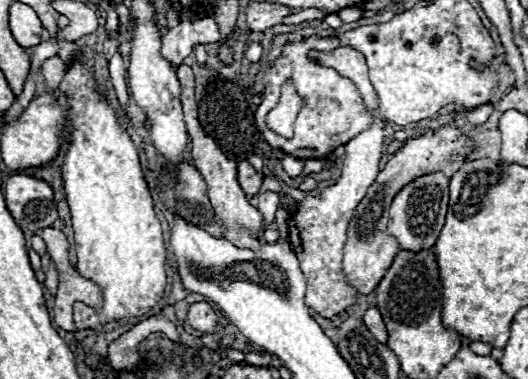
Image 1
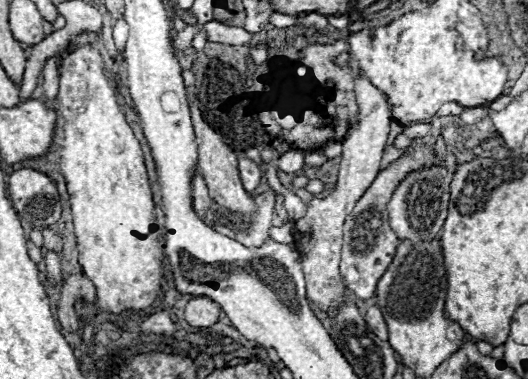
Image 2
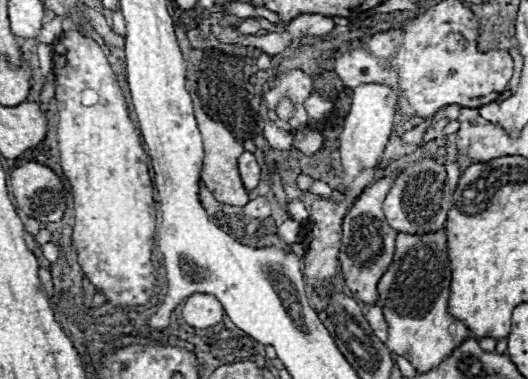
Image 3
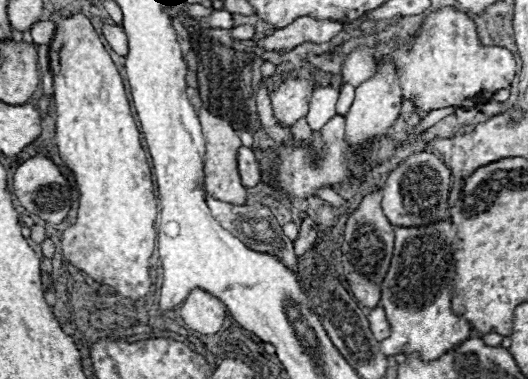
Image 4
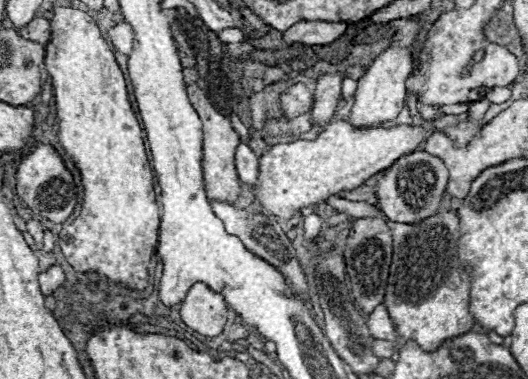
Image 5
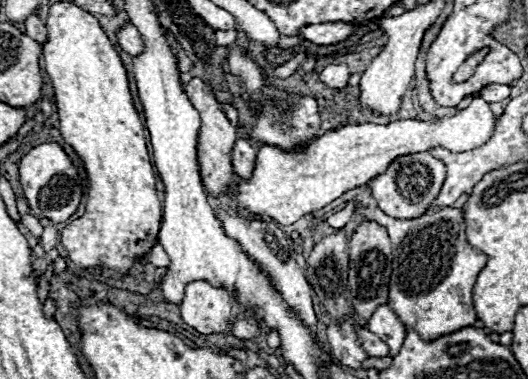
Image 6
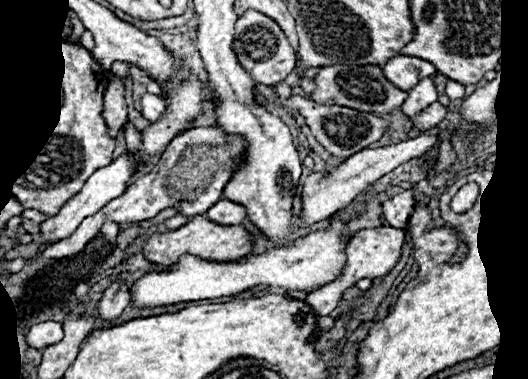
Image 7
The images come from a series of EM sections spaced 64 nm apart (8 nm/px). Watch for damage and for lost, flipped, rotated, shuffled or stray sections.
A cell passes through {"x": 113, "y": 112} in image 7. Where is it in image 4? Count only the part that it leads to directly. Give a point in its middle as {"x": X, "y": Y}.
{"x": 304, "y": 29}

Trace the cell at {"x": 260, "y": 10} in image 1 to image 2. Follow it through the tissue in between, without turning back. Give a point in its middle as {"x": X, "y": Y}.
{"x": 258, "y": 14}

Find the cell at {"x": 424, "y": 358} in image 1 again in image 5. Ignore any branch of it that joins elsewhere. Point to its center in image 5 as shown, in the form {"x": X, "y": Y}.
{"x": 427, "y": 294}

